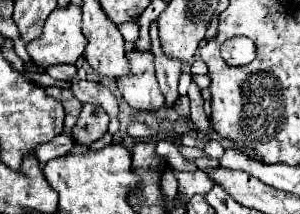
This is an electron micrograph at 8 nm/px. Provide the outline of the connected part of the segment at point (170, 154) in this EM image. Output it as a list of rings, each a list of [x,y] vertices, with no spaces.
[[[160,140],[156,143],[156,153],[166,160],[174,169],[180,171],[194,171],[197,166],[188,163],[176,146],[165,140]]]

